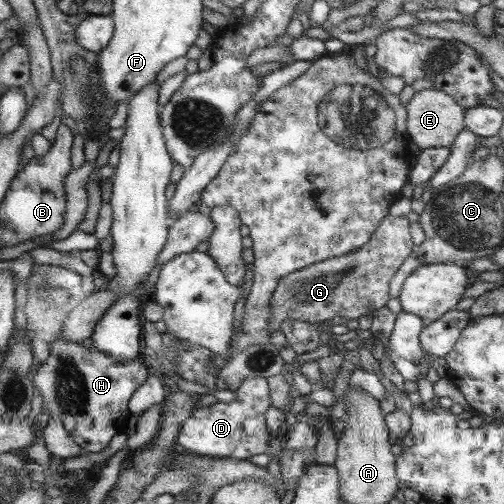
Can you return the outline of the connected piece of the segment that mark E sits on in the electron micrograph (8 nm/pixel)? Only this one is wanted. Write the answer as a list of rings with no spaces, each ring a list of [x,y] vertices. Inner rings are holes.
[[[423,89],[414,93],[406,108],[409,109],[407,137],[420,151],[426,148],[448,148],[466,129],[465,108],[440,89]]]

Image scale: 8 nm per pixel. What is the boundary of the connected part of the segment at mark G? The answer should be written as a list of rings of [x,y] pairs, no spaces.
[[[386,216],[364,247],[284,276],[270,298],[270,334],[280,330],[280,325],[288,318],[315,324],[334,316],[346,320],[360,318],[386,307],[391,297],[388,286],[392,276],[416,248],[408,226],[410,222],[406,216]]]

